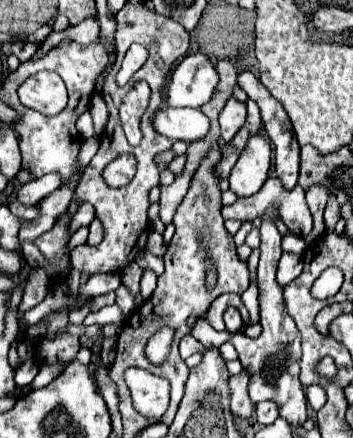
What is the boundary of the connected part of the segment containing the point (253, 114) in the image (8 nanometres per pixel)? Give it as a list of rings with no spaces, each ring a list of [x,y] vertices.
[[[248,99],[246,105],[248,105],[248,127],[250,127],[252,133],[256,133],[256,131],[258,131],[256,125],[260,125],[260,111],[258,111],[258,105],[256,105],[252,99]]]

